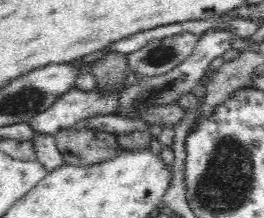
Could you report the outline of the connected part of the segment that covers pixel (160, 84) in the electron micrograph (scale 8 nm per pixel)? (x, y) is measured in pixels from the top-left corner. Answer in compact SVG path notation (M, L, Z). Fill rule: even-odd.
M216 28L215 30L211 29L209 32L204 32L199 36L194 51L180 66L168 71L166 74L150 78L138 78L126 84L120 92L120 99L118 99L114 115L135 119L139 118L137 111L144 109L146 106L176 104L181 95L192 91L196 87L204 73L206 73L206 69L210 67L210 63L232 48L232 43L234 43L236 37L237 35L232 30L228 30L228 28Z

